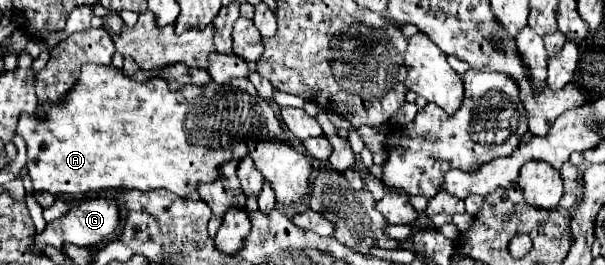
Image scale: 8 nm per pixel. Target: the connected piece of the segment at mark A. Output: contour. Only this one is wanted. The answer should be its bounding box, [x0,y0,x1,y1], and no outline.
[17,64,287,196]

